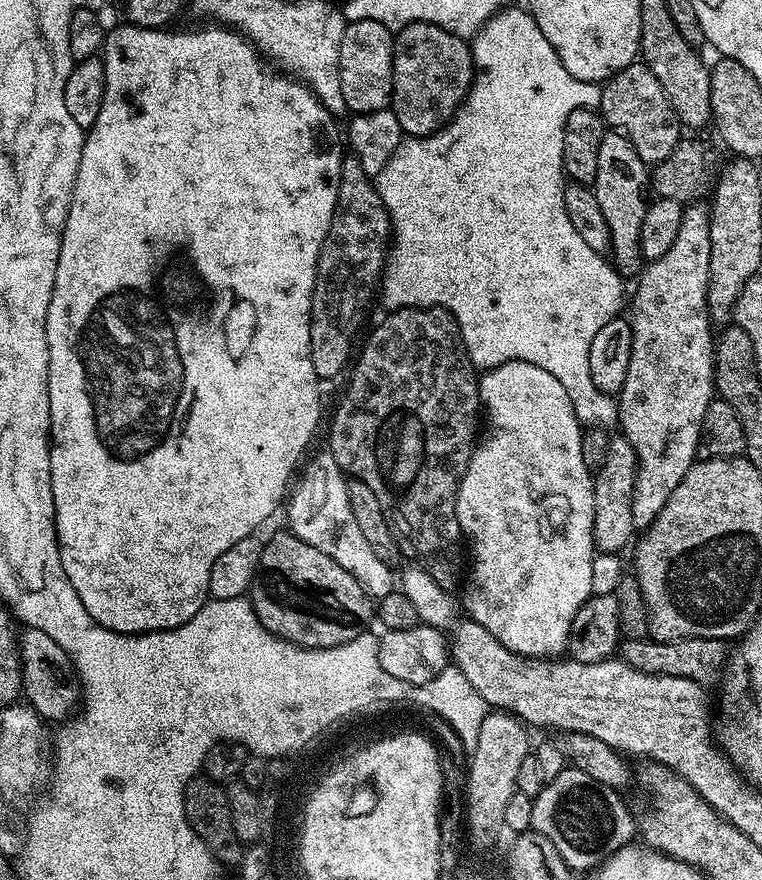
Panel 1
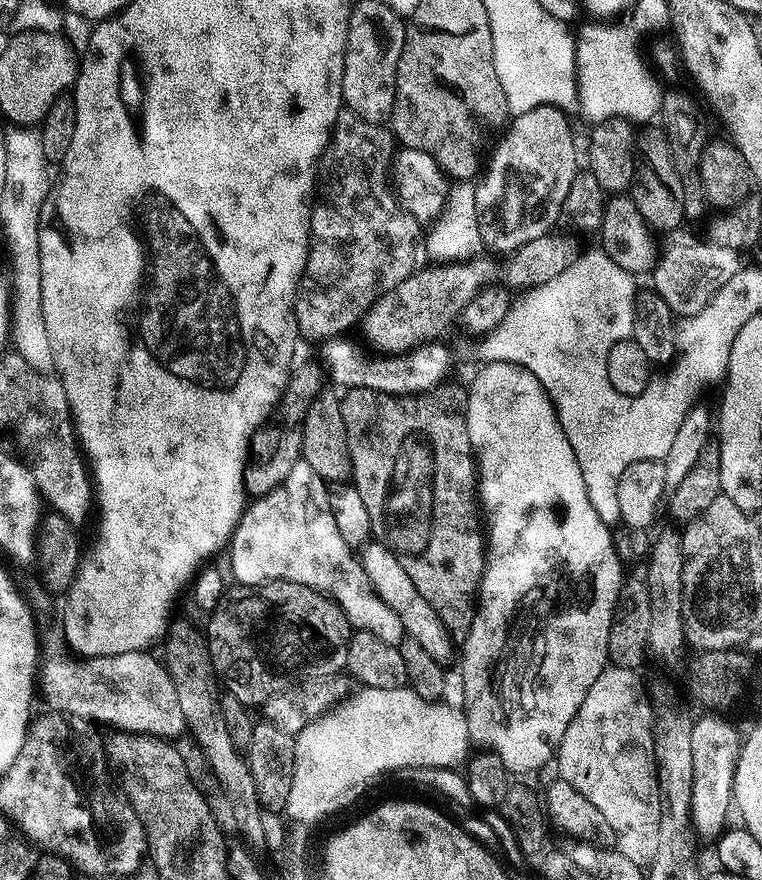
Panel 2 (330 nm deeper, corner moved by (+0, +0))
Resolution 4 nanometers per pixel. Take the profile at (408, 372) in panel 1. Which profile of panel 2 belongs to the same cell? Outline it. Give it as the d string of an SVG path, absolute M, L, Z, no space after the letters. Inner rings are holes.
M445 382L427 392L395 396L369 388L349 388L340 396L342 422L346 422L346 442L352 459L352 479L358 494L362 494L362 503L366 505L366 514L370 514L372 536L375 543L384 544L402 562L406 574L410 574L410 582L418 586L418 594L434 606L434 614L446 626L448 635L453 641L462 642L470 630L472 620L476 616L476 601L480 590L480 579L484 573L484 557L486 555L486 536L482 531L482 512L478 507L478 465L474 459L472 443L468 437L468 394L467 391L453 382Z

